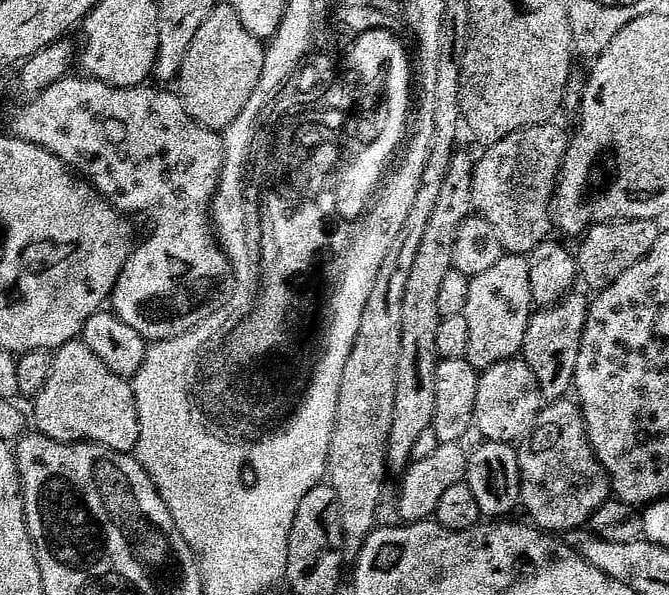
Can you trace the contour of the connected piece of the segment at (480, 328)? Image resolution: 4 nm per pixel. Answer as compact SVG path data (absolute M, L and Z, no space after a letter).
M507 253L494 268L471 279L471 304L464 308L464 357L479 372L500 361L515 359L522 351L526 330L534 315L529 262L525 255Z

